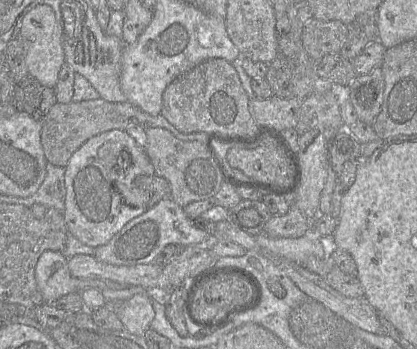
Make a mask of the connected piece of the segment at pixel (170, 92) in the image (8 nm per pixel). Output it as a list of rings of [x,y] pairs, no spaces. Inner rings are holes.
[[[212,58],[199,63],[191,70],[178,76],[165,88],[160,114],[183,133],[206,132],[209,137],[252,141],[258,137],[261,130],[250,113],[249,100],[232,63],[221,58]]]

